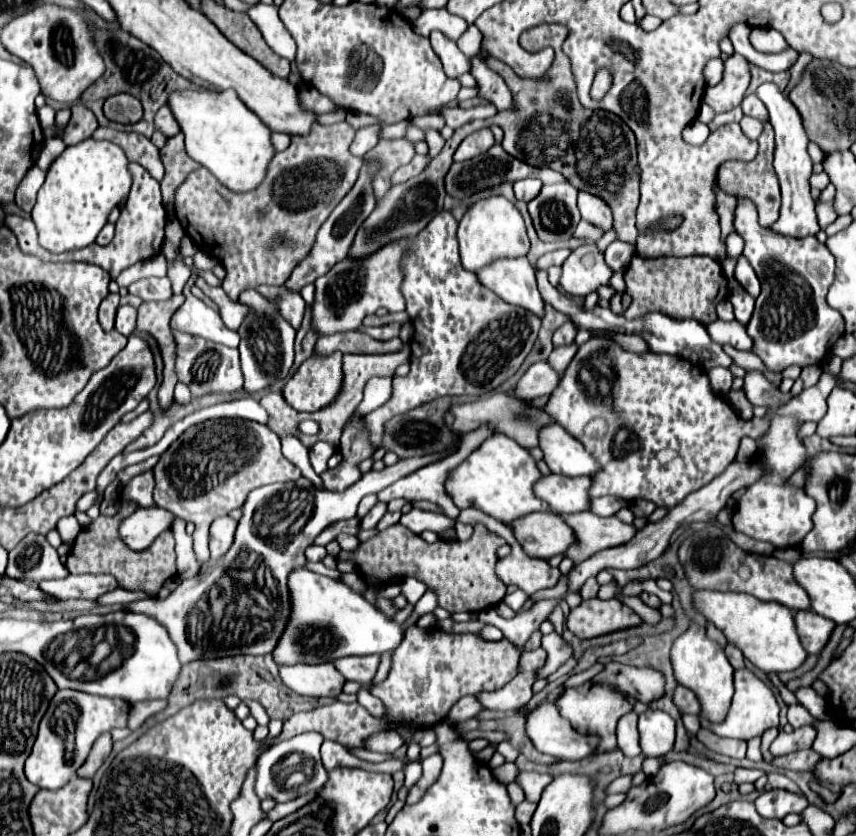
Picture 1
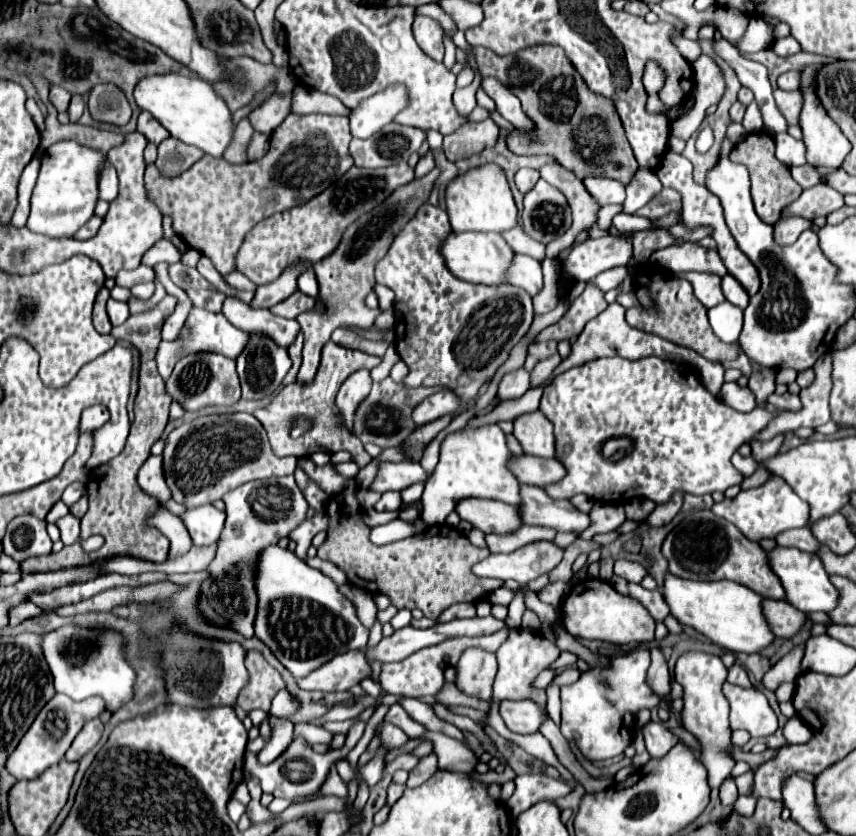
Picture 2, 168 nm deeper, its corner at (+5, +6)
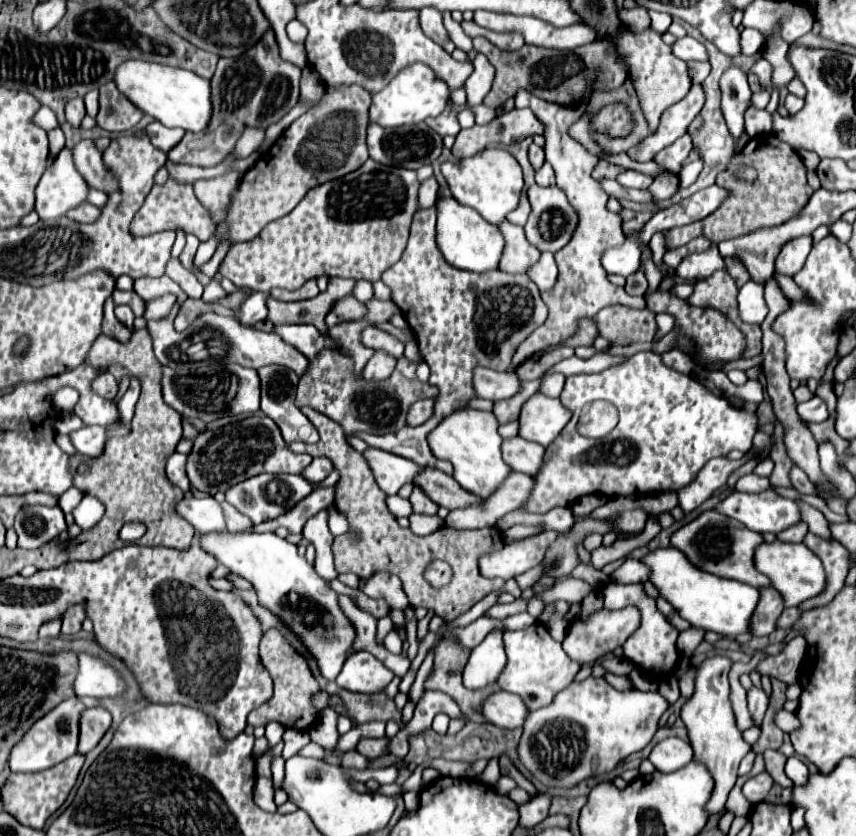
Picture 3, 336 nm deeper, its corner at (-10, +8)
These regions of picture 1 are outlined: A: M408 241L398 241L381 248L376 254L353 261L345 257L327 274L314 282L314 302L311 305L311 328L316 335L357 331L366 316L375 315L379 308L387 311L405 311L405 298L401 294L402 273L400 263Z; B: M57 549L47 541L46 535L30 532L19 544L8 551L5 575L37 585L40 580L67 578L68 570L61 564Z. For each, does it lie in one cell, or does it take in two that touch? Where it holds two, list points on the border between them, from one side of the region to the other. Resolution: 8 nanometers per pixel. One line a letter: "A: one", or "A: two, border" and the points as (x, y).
A: one
B: one

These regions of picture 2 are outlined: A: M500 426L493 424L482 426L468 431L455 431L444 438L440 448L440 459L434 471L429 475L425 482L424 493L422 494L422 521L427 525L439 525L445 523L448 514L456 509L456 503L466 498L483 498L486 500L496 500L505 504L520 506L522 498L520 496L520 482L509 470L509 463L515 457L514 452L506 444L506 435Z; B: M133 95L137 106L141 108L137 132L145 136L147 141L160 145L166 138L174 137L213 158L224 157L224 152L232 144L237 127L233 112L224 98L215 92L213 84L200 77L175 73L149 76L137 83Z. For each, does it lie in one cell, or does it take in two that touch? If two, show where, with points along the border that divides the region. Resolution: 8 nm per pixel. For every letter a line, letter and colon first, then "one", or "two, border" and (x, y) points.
A: one
B: two, border (141, 111), (145, 109), (171, 136)

